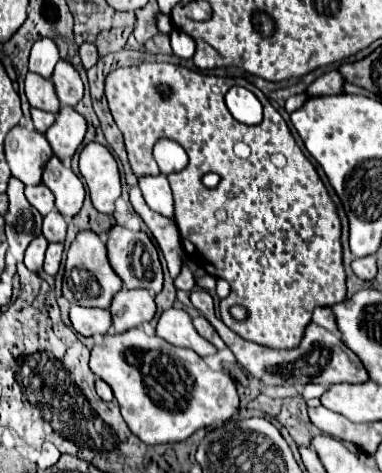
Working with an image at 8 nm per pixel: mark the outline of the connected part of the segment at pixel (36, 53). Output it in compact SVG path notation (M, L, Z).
M39 39L33 49L31 49L31 57L29 57L29 71L37 73L45 79L49 79L53 75L53 69L59 61L59 51L57 45L51 39Z

